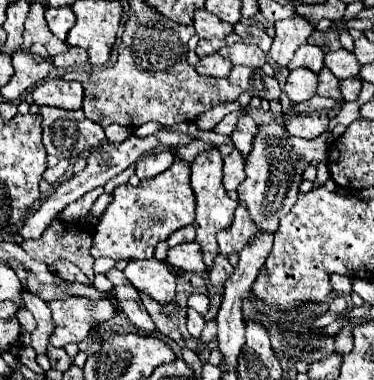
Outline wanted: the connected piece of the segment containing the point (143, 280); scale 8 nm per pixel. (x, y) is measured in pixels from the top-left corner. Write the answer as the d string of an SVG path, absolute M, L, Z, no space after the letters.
M156 258L132 260L124 268L124 274L138 290L144 290L160 304L170 304L176 296L176 274L170 272L166 262Z

